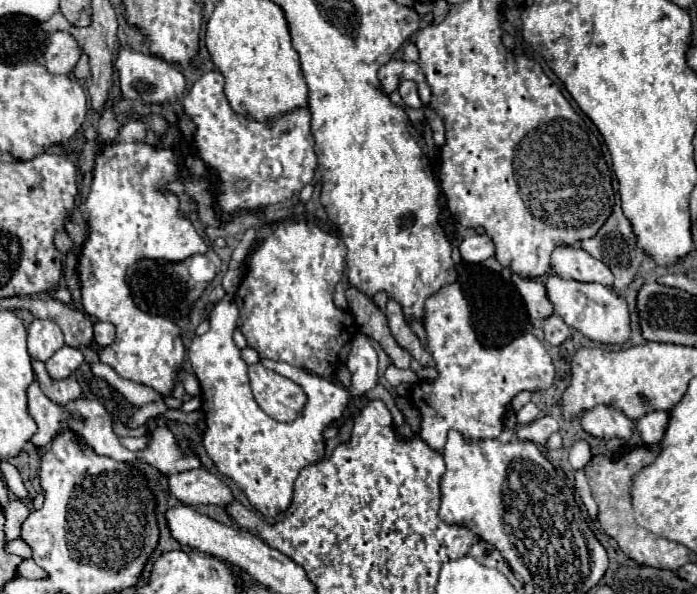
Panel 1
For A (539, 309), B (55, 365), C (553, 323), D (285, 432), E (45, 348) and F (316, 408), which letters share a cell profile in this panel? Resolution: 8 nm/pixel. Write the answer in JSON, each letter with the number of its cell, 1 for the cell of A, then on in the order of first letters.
{"A":1,"B":2,"C":3,"D":4,"E":5,"F":4}

